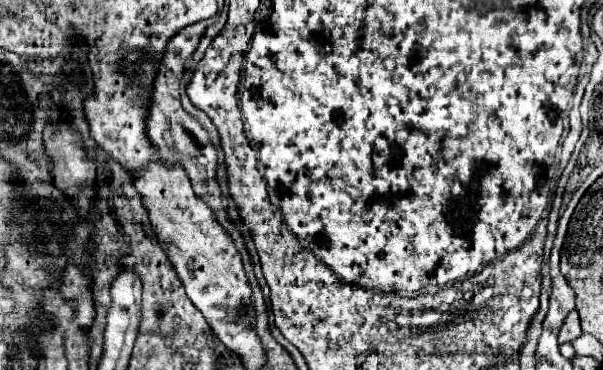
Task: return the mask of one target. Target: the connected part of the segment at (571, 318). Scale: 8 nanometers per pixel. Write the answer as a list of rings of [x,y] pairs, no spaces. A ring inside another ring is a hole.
[[[568,313],[568,317],[564,319],[562,327],[560,327],[560,333],[558,333],[558,341],[560,343],[570,343],[574,341],[578,335],[580,335],[580,319],[578,319],[578,313]]]

